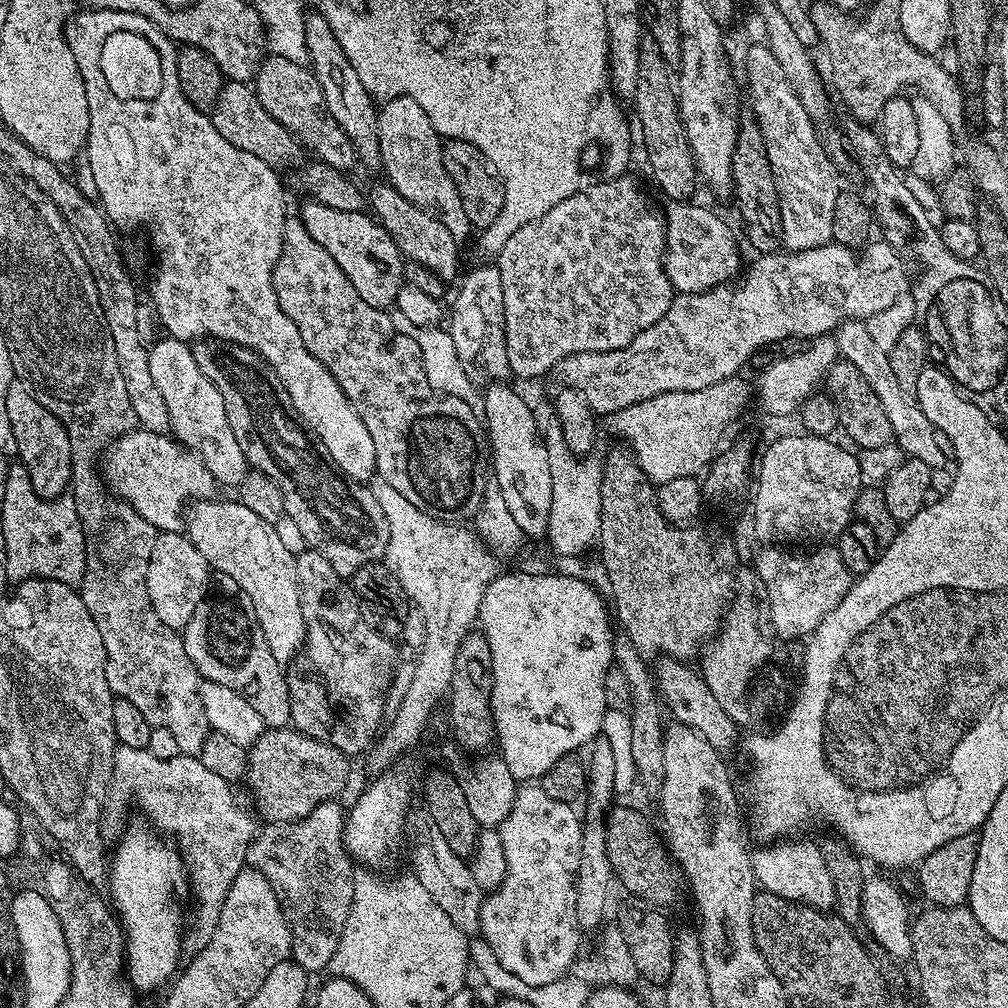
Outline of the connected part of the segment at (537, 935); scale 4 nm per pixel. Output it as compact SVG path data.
M524 786L517 791L510 814L506 814L498 829L506 854L506 878L502 886L484 897L479 935L493 950L498 962L530 986L544 986L569 975L571 968L568 967L580 952L582 933L576 927L576 875L582 846L582 820L576 810L573 805L558 802L558 798L550 798L539 786Z

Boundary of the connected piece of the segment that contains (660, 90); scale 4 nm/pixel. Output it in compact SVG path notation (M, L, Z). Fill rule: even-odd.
M647 34L640 37L638 50L638 82L634 93L636 116L640 119L640 132L644 135L644 152L648 155L648 168L656 184L672 202L688 202L693 199L698 185L696 160L688 145L684 127L680 121L680 101L674 87L670 65L662 58L658 42Z

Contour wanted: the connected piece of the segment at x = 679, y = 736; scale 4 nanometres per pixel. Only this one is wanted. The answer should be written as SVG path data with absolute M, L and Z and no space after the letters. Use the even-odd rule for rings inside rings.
M669 723L664 729L664 745L662 746L664 774L658 783L660 790L660 816L664 819L662 836L670 849L670 855L679 866L688 882L692 886L692 896L696 902L696 912L700 915L698 933L702 946L702 962L706 968L728 968L742 976L740 990L748 990L750 984L758 984L758 976L754 982L744 978L746 968L756 968L756 974L770 974L770 984L776 976L774 970L768 965L768 960L758 950L754 938L752 925L752 911L754 898L758 891L754 866L750 848L744 845L740 837L740 806L736 802L736 790L732 786L732 776L724 765L725 757L702 738L690 726Z

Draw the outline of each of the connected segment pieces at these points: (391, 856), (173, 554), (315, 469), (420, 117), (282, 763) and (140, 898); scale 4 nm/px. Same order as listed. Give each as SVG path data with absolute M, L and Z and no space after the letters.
M388 770L385 776L380 776L360 797L356 805L346 812L344 821L344 844L348 855L357 865L368 870L384 870L396 860L400 852L400 843L406 840L406 813L408 804L408 780L400 772Z
M183 531L160 532L154 542L154 550L150 554L150 566L146 574L146 586L150 594L150 606L154 606L154 614L162 618L162 622L171 628L182 630L194 618L198 606L205 600L210 592L210 580L208 584L210 569L206 558L189 542Z
M201 338L192 344L194 362L222 394L230 430L242 446L249 465L257 473L269 476L282 490L284 515L302 530L305 545L322 554L339 576L355 577L359 568L383 561L388 555L388 523L372 488L352 480L330 458L330 450L322 446L316 433L294 410L286 386L274 370L260 357L240 344L225 340Z
M394 96L383 101L377 118L378 142L381 143L382 172L385 172L387 183L402 194L402 198L422 206L458 242L464 242L474 232L470 218L466 218L466 210L462 207L462 198L458 198L458 190L454 190L454 182L450 182L450 174L446 174L444 165L444 145L442 137L434 130L434 122L426 118L426 110L414 102L409 96Z
M273 728L265 730L256 740L254 746L248 748L248 774L246 784L252 787L256 795L256 804L260 807L259 815L265 816L265 821L274 824L289 824L295 820L306 818L312 810L322 806L327 800L336 800L348 780L349 757L339 752L334 746L326 742L318 742L304 732L297 732L295 728Z
M145 826L145 828L132 828L124 837L120 840L120 845L116 848L116 857L111 857L110 860L110 884L112 880L112 900L116 903L116 908L120 913L118 913L119 919L122 921L122 927L124 929L124 939L126 941L126 980L129 985L137 993L140 992L152 992L155 988L160 988L164 983L167 985L169 981L177 975L178 968L176 970L176 959L179 958L180 952L182 953L182 928L180 932L180 923L183 922L184 916L180 913L180 904L176 901L176 891L180 887L185 887L186 884L186 869L184 866L184 861L180 859L179 851L167 839L161 838L151 827Z

